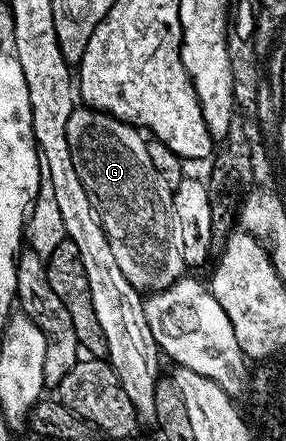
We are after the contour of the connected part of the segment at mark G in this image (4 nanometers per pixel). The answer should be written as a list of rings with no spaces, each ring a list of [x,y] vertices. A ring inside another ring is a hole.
[[[76,108],[66,124],[66,144],[70,144],[74,172],[78,172],[78,180],[82,180],[86,196],[90,196],[90,204],[100,226],[106,232],[106,240],[110,240],[114,260],[118,260],[118,268],[122,268],[122,276],[126,276],[133,288],[141,292],[165,290],[179,278],[185,277],[186,267],[182,260],[181,245],[174,236],[173,187],[160,175],[158,168],[150,164],[145,135],[137,127],[111,118],[101,110]]]

